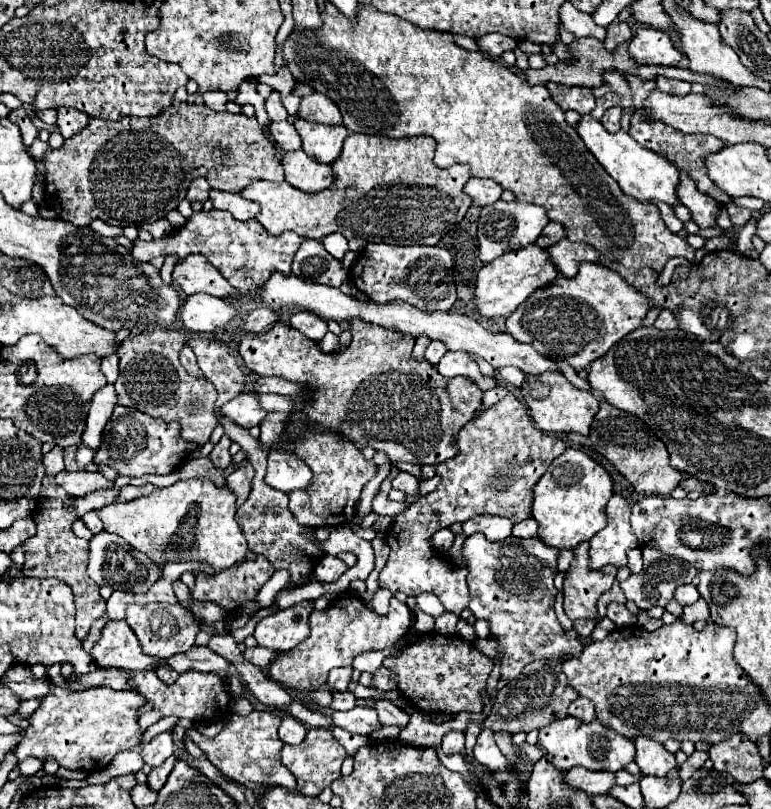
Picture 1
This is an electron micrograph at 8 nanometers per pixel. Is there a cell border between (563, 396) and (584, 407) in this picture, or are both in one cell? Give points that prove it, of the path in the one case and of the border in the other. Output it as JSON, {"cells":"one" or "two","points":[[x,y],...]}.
{"cells":"one","points":[[574,404]]}

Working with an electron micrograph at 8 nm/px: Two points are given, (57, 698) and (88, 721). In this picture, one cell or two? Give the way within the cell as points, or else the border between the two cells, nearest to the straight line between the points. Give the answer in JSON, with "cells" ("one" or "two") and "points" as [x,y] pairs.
{"cells":"one","points":[[78,705]]}

